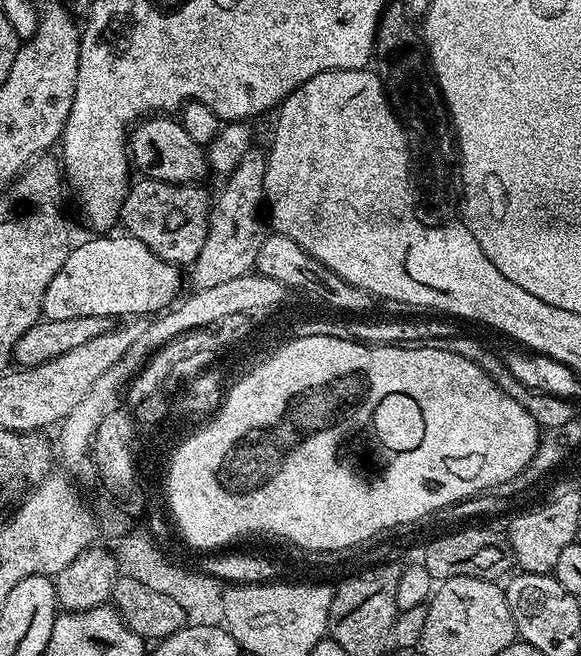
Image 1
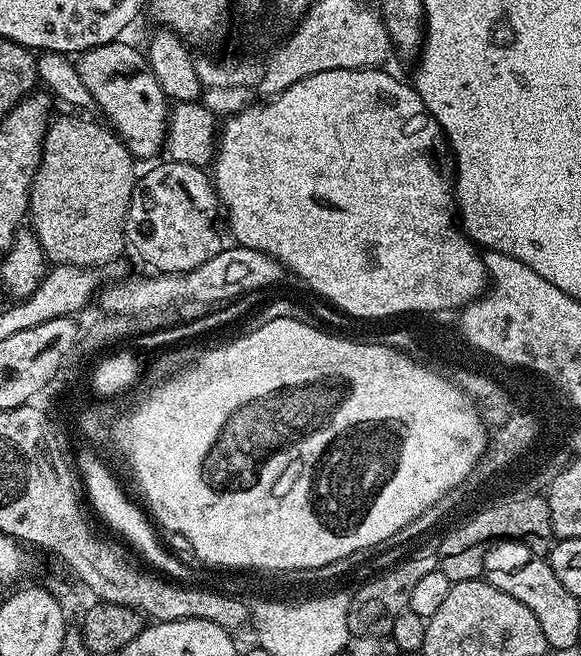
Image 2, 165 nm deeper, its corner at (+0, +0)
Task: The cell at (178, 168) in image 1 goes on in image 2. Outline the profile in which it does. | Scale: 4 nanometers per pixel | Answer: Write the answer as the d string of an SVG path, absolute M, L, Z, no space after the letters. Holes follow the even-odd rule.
M123 39L111 40L109 44L88 48L79 53L75 65L86 90L90 90L93 103L104 111L103 119L128 147L128 153L137 161L151 161L156 158L151 156L162 152L166 144L170 101L162 86L158 86L147 55L134 45L124 43Z

